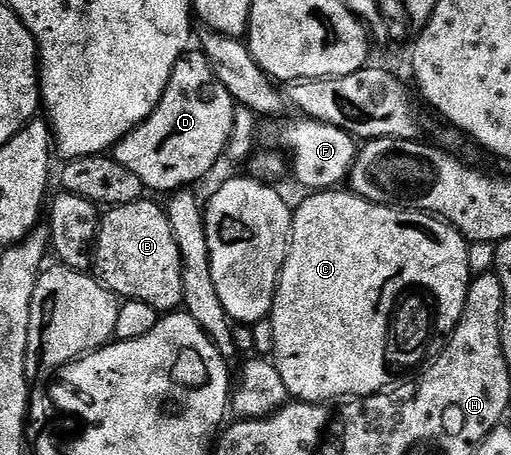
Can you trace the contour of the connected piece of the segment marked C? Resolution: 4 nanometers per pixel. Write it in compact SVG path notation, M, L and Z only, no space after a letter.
M330 189L306 194L301 204L296 204L293 212L293 235L289 239L289 252L277 282L277 296L273 302L273 309L269 316L271 325L275 329L275 349L273 355L279 373L283 377L283 385L287 385L290 396L302 403L323 403L330 401L345 401L350 397L374 395L384 387L390 386L390 372L385 362L385 342L389 332L389 317L393 313L403 293L410 289L424 289L431 296L435 304L435 327L442 336L448 337L459 325L465 315L465 302L469 296L471 272L469 269L469 243L464 235L460 235L450 223L439 219L435 215L427 215L424 211L406 211L396 207L388 207L382 203L372 203L361 195L354 195L349 189Z

